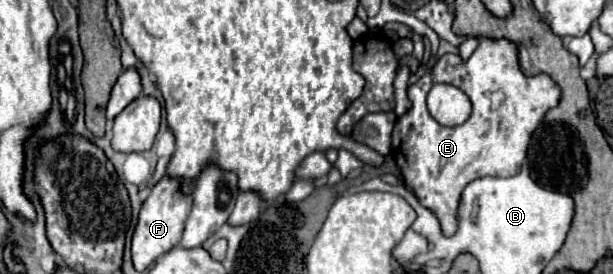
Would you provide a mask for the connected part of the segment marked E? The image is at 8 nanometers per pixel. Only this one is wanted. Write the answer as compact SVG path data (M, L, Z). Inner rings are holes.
M482 38L466 62L458 54L444 54L430 74L408 88L408 98L412 108L394 126L392 156L418 202L436 214L442 234L452 236L464 186L486 174L512 176L520 172L532 132L544 114L558 104L560 88L546 74L526 78L518 66L516 46L510 40ZM440 82L448 82L470 96L474 110L464 126L446 128L430 116L426 96Z

